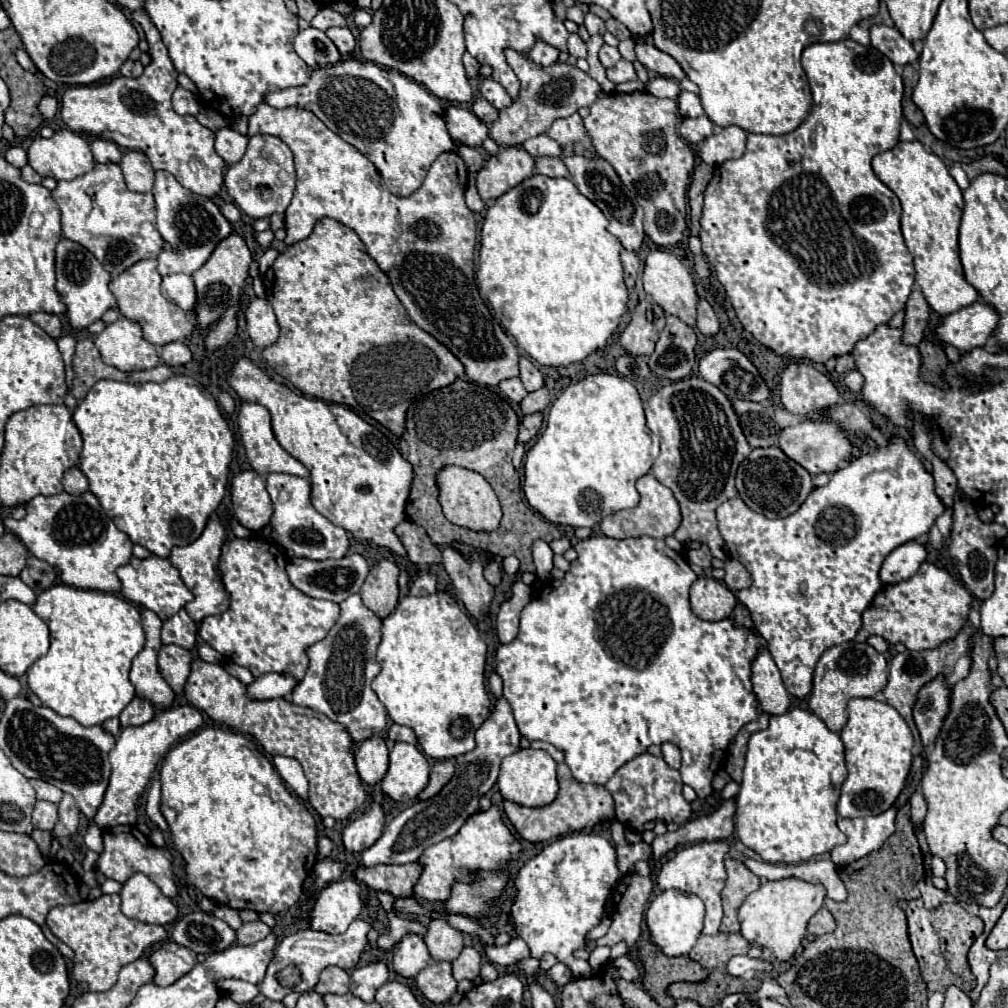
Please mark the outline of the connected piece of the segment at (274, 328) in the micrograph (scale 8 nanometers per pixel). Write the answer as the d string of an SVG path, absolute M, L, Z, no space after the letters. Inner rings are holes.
M254 298L246 308L246 330L252 342L260 348L272 346L280 336L280 326L272 304L262 298Z

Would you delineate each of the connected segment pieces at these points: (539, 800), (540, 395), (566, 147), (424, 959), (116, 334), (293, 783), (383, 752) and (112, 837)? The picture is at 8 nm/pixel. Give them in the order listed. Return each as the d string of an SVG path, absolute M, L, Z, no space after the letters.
M518 750L502 760L500 776L498 776L500 794L506 800L512 800L520 806L548 806L558 796L558 778L556 778L556 762L544 750Z
M542 386L540 390L534 390L534 392L528 392L526 398L520 402L520 408L524 414L532 414L532 412L540 412L540 410L546 410L550 402L550 392L546 386Z
M572 114L568 118L556 120L546 136L550 136L552 140L556 140L562 148L564 156L584 156L584 158L596 158L598 152L592 144L592 138L588 136L584 124L582 124L582 116L580 114Z
M408 934L396 948L392 966L404 978L414 978L422 968L428 966L430 954L428 948L418 934Z
M124 316L108 324L94 338L94 344L106 364L124 372L148 370L160 364L156 346L142 336L142 328L136 322Z
M274 756L272 764L278 770L278 774L282 776L282 780L298 794L298 798L306 802L308 800L308 780L304 778L304 772L302 772L302 766L298 764L298 760L286 758L286 756Z
M372 736L358 744L356 768L366 784L378 784L388 770L388 748L380 736Z
M114 826L104 830L104 850L98 856L96 868L106 876L114 878L116 882L126 882L132 874L142 872L146 874L160 890L164 896L172 898L176 896L176 882L174 882L174 872L172 872L172 856L166 848L156 848L150 844L150 840L136 828L136 826Z

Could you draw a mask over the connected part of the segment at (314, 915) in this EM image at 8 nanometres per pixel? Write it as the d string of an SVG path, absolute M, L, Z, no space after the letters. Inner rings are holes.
M354 878L328 884L308 912L308 924L312 930L326 934L342 934L362 910L360 886Z

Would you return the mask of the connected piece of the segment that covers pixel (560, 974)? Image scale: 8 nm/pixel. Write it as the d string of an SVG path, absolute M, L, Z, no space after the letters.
M554 964L550 970L546 970L546 976L552 980L552 982L556 982L558 986L564 986L564 984L568 984L570 980L572 980L572 974L570 974L570 970L564 966L564 964Z

